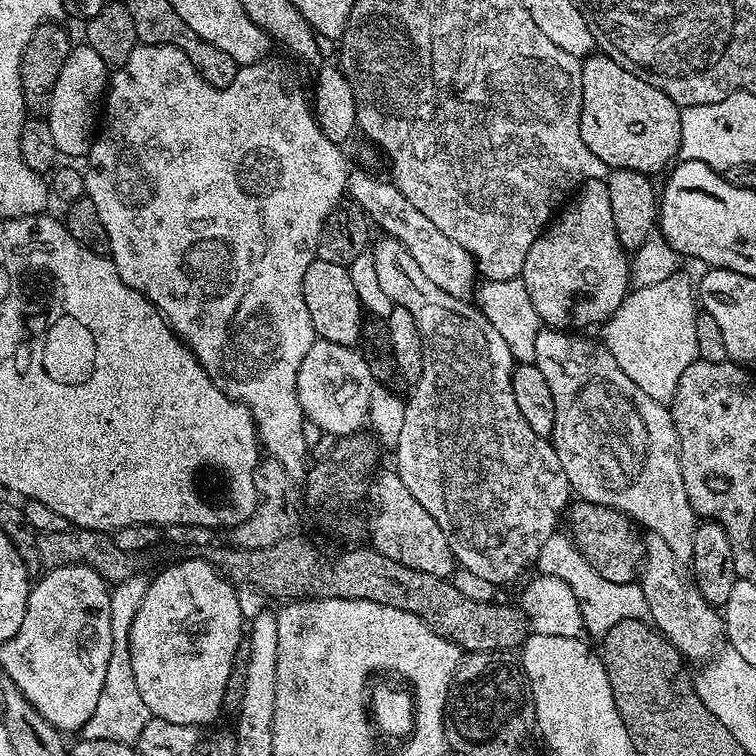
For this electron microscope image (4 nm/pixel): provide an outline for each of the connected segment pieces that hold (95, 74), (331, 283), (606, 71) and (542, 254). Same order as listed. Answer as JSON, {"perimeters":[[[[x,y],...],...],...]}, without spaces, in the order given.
{"perimeters":[[[[87,44],[73,47],[72,53],[67,56],[66,65],[62,66],[62,70],[59,71],[58,82],[55,83],[54,94],[51,98],[51,106],[46,113],[46,121],[49,124],[50,131],[52,131],[54,144],[61,157],[68,156],[80,159],[87,157],[92,148],[92,141],[100,116],[100,114],[97,114],[97,110],[99,106],[101,109],[107,85],[108,69],[102,62],[102,58],[99,57],[98,52]]],[[[313,260],[306,270],[306,278],[302,278],[302,294],[306,298],[306,310],[310,310],[310,322],[319,339],[347,348],[356,348],[361,343],[360,330],[364,326],[366,311],[347,267]]],[[[607,54],[583,57],[580,69],[582,142],[586,142],[586,146],[598,154],[600,161],[609,170],[621,168],[649,174],[663,173],[677,159],[680,151],[680,105],[674,103],[665,92],[658,90],[658,86],[650,86],[650,82],[634,78],[630,70],[611,60]]],[[[607,179],[587,180],[559,209],[558,215],[540,233],[526,254],[522,273],[526,294],[534,302],[541,325],[552,330],[584,330],[591,324],[603,325],[622,306],[630,291],[630,256],[618,242],[614,230],[614,214],[610,211],[610,190]]]]}

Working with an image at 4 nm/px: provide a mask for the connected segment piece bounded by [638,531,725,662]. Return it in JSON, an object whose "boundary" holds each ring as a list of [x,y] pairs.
{"boundary":[[[645,531],[643,538],[644,562],[638,577],[638,589],[645,595],[651,623],[680,651],[685,661],[707,661],[725,639],[723,615],[690,583],[670,545],[653,532]]]}

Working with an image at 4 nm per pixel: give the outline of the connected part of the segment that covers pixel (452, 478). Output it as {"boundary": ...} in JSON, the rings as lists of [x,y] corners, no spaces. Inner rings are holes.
{"boundary":[[[380,238],[376,248],[374,247],[374,255],[375,270],[383,294],[391,298],[395,307],[405,308],[410,310],[410,314],[414,314],[414,322],[418,322],[418,330],[422,338],[422,374],[414,382],[413,388],[416,389],[410,394],[407,393],[406,396],[402,434],[398,437],[394,449],[394,455],[396,455],[394,471],[402,478],[406,490],[410,490],[410,494],[414,494],[414,498],[418,498],[418,502],[434,517],[434,522],[438,522],[442,534],[446,534],[446,542],[450,542],[450,550],[456,556],[457,565],[486,578],[486,582],[503,586],[503,584],[510,583],[511,580],[518,579],[531,564],[533,567],[539,561],[542,546],[546,546],[546,538],[550,538],[557,532],[559,524],[556,523],[559,520],[561,523],[562,513],[570,504],[570,499],[568,500],[570,481],[566,478],[566,470],[562,470],[562,462],[558,462],[558,458],[554,454],[536,456],[538,438],[534,434],[534,430],[530,430],[526,418],[522,418],[522,414],[518,410],[518,402],[514,402],[514,390],[512,389],[514,364],[510,346],[506,346],[502,334],[498,334],[498,330],[494,330],[494,326],[490,326],[490,322],[479,307],[472,305],[471,308],[471,303],[468,300],[454,298],[450,294],[446,294],[446,290],[434,286],[434,282],[430,282],[430,278],[426,278],[426,274],[422,274],[418,262],[414,262],[414,258],[410,256],[410,250],[406,250],[406,246],[402,246],[402,242],[391,238]]]}

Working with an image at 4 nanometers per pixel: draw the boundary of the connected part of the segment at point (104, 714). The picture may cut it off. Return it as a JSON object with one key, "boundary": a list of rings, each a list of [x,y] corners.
{"boundary":[[[137,574],[115,585],[110,591],[110,630],[112,631],[112,649],[110,662],[106,666],[106,682],[102,682],[102,694],[98,694],[98,706],[90,714],[90,722],[82,729],[83,738],[110,738],[110,742],[122,742],[135,745],[137,738],[146,730],[150,713],[142,694],[138,694],[138,682],[134,682],[134,662],[130,654],[130,630],[134,626],[134,617],[142,607],[142,598],[146,598],[149,577]]]}

